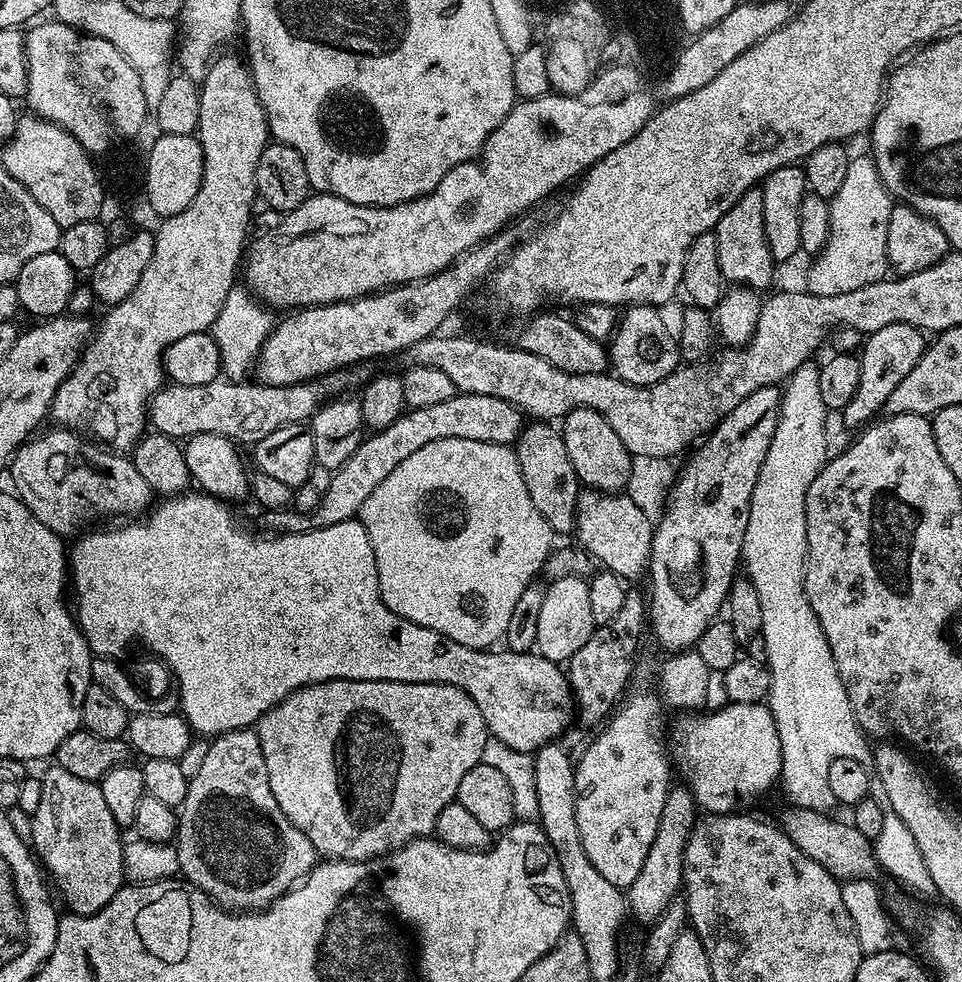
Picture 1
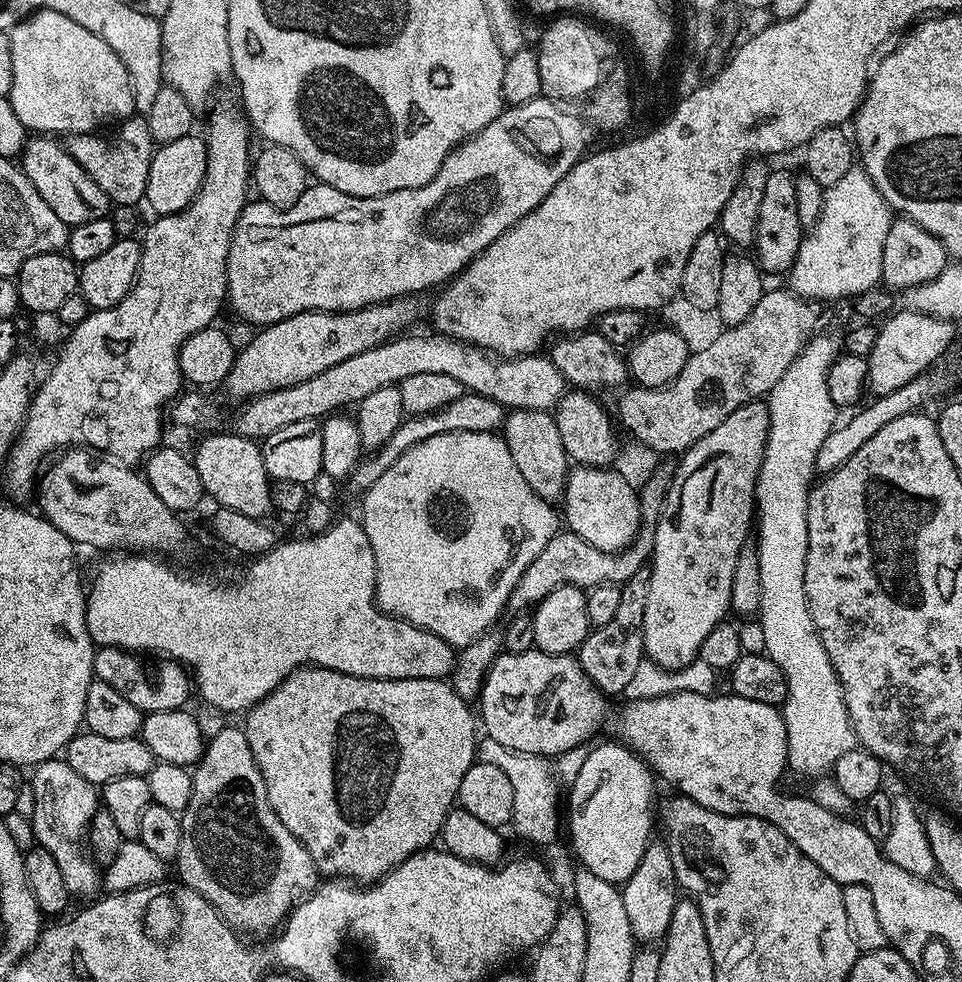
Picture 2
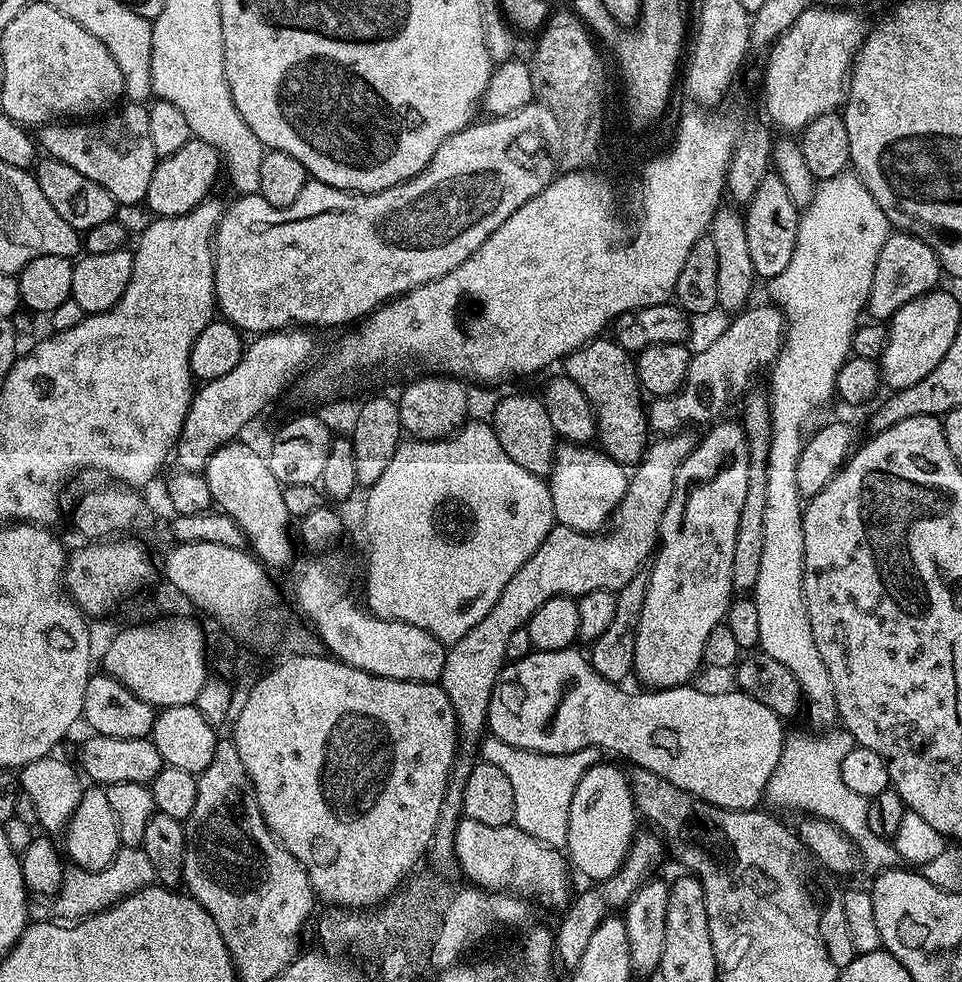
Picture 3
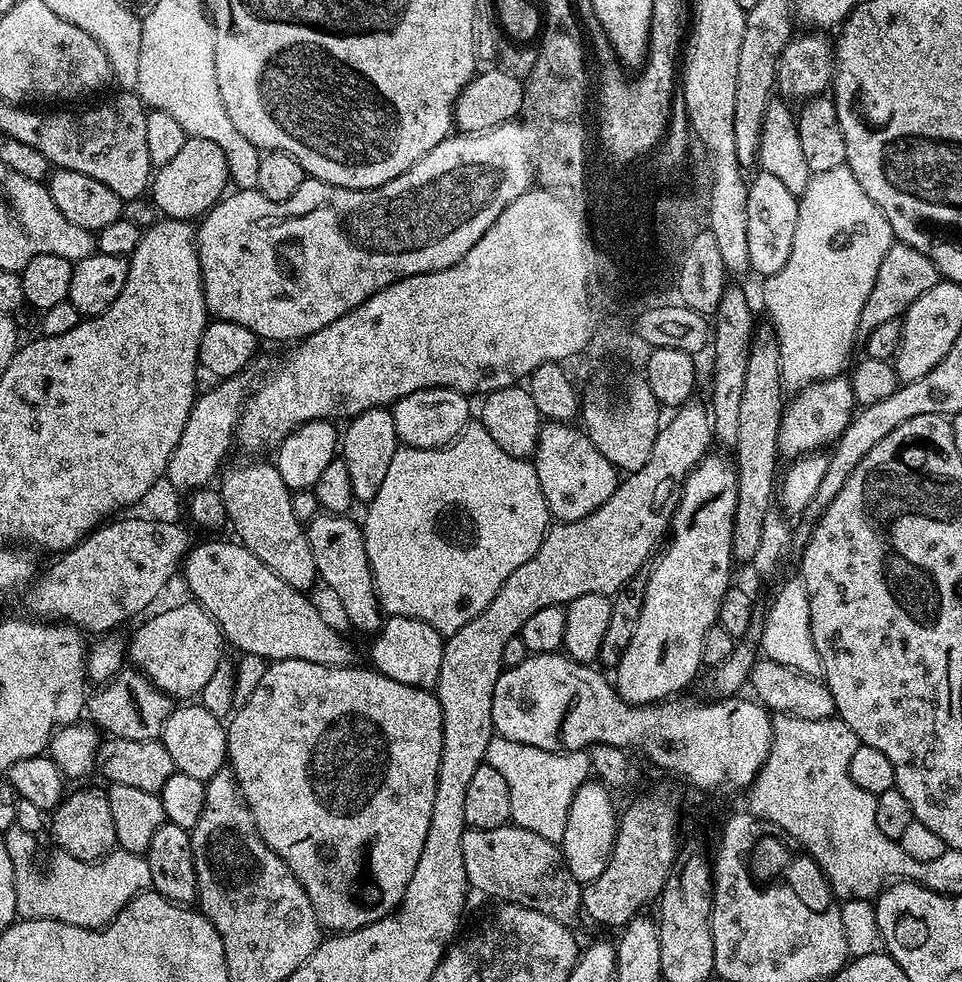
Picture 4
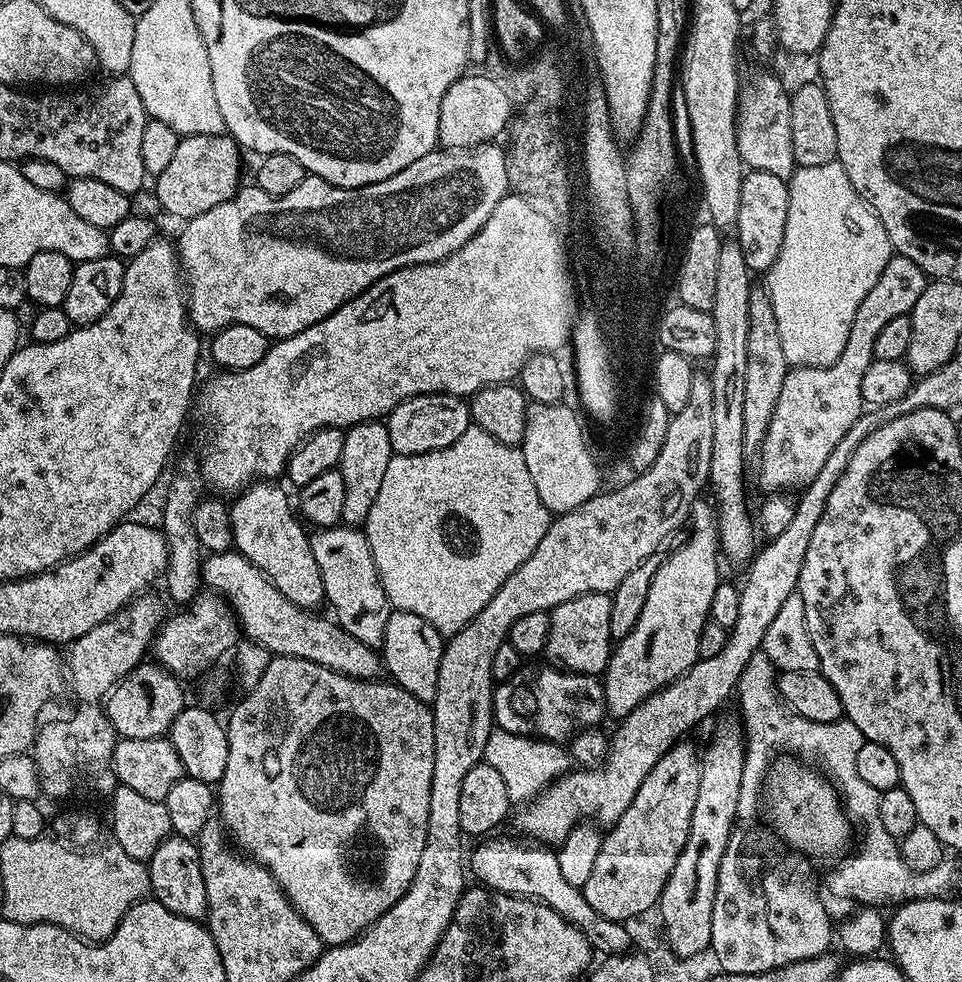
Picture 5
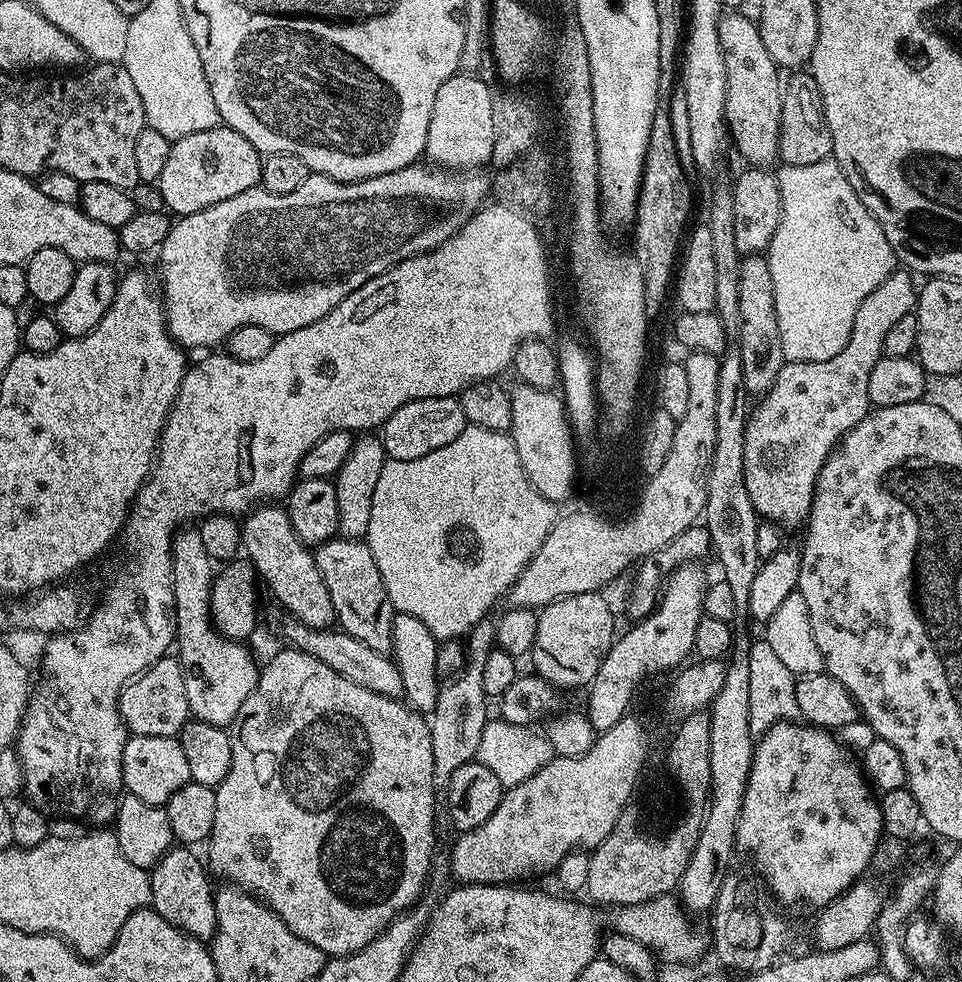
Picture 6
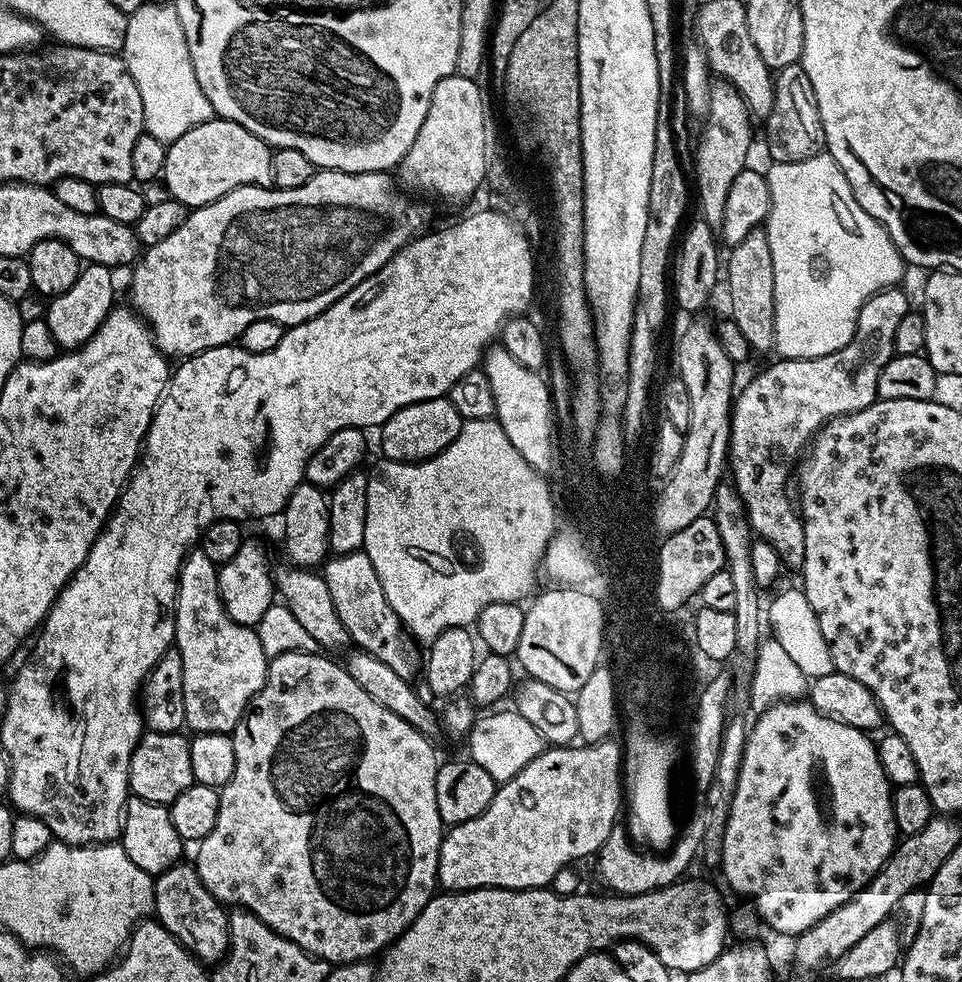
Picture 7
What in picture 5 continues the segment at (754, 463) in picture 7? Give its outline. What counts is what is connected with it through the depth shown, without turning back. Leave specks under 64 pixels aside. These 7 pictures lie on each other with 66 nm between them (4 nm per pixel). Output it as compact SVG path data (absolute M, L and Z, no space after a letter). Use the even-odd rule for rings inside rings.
M892 255L886 262L878 282L870 289L870 294L862 298L858 314L850 326L850 338L842 354L830 366L810 366L809 368L789 367L786 382L782 382L782 394L778 394L778 406L774 406L774 418L766 430L766 438L760 447L760 484L768 494L784 494L787 488L803 489L814 474L822 470L826 458L830 458L834 446L842 439L842 434L863 416L866 405L862 398L862 378L874 360L874 342L879 332L893 318L911 313L914 302L922 298L922 290L930 282L930 277L915 262L905 256Z

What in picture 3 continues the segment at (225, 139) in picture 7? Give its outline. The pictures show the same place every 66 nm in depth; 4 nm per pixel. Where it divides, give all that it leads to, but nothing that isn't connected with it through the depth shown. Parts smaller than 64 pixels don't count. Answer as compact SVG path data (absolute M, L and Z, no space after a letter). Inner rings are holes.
M195 138L186 142L182 150L157 159L154 178L150 178L150 190L147 207L156 216L177 216L194 210L202 201L209 199L212 187L216 184L216 175L222 172L222 157L206 142Z

